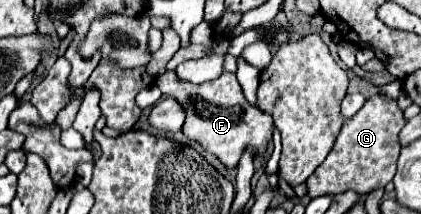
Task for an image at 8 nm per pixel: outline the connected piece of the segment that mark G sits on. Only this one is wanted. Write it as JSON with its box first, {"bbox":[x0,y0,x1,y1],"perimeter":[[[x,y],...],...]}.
{"bbox":[305,94,405,198],"perimeter":[[[373,94],[353,118],[347,118],[343,122],[329,156],[305,182],[307,196],[317,198],[323,194],[341,194],[347,190],[367,194],[387,186],[397,170],[397,158],[399,158],[397,136],[403,126],[405,116],[403,110],[397,106],[397,100],[385,94]]]}

